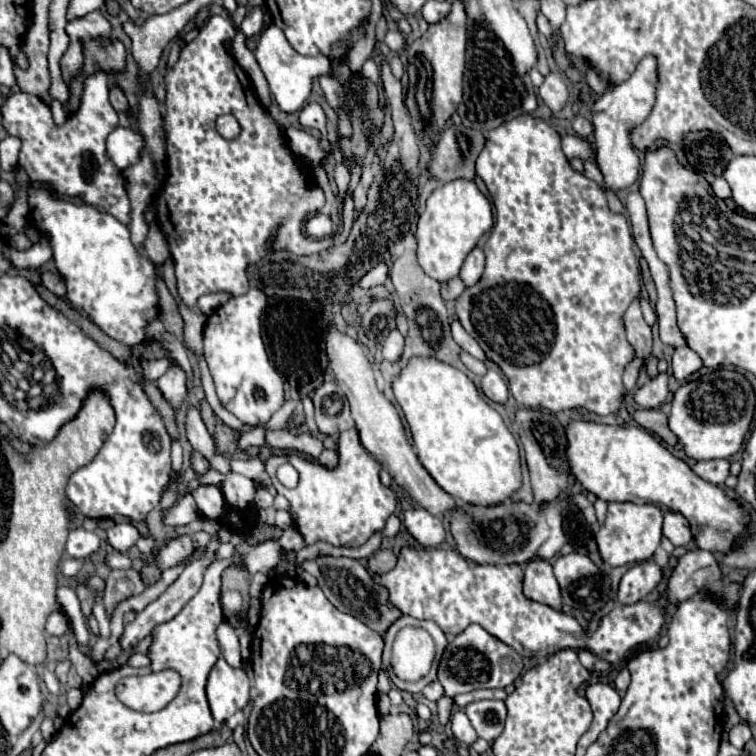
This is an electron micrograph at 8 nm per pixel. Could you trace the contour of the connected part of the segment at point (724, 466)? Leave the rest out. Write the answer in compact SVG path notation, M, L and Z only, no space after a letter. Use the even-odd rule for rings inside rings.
M711 459L711 461L697 461L693 465L693 471L715 485L723 485L729 477L729 461L727 459Z

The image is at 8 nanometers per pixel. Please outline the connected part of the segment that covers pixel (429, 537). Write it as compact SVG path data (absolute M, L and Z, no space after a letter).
M421 507L405 511L405 527L425 547L437 547L445 541L445 529L441 519Z

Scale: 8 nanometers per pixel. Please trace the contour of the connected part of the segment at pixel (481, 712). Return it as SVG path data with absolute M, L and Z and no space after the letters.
M493 699L475 701L475 703L469 703L463 711L469 717L469 721L475 727L479 737L483 737L487 741L495 741L501 735L505 715L507 715L503 701L493 701Z

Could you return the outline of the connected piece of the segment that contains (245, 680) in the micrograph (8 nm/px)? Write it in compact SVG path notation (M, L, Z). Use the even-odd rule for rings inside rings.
M223 657L217 659L207 679L207 701L213 719L223 723L249 703L249 677L243 669L231 667Z

